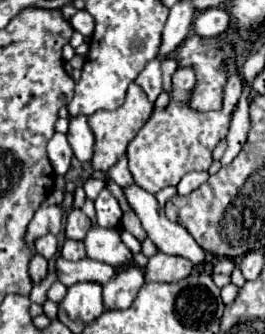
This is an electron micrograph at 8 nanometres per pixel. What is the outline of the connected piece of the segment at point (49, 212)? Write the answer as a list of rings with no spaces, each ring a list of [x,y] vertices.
[[[51,204],[51,206],[41,206],[29,228],[27,228],[27,236],[25,236],[25,242],[27,244],[33,244],[37,238],[41,238],[43,234],[47,232],[53,232],[53,234],[59,234],[61,232],[61,226],[63,226],[63,206],[61,204]]]

